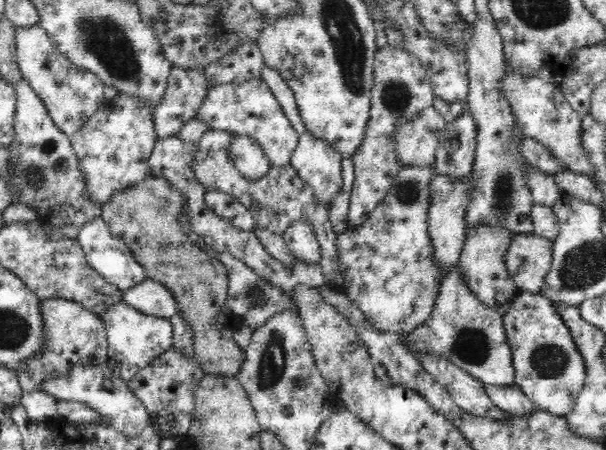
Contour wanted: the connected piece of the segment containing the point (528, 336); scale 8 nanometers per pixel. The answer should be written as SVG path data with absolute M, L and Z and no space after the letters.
M519 290L509 302L501 321L512 354L515 378L513 384L540 411L558 417L566 416L576 403L585 380L585 363L569 327L544 294Z

